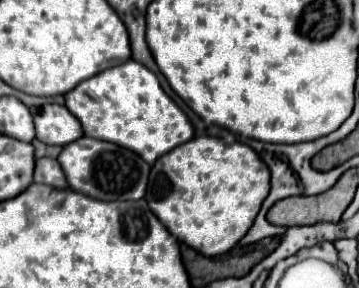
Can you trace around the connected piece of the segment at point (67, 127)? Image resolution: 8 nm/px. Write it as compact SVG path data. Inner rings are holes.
M46 103L34 117L36 139L46 145L68 145L82 137L80 121L64 107L56 103Z

